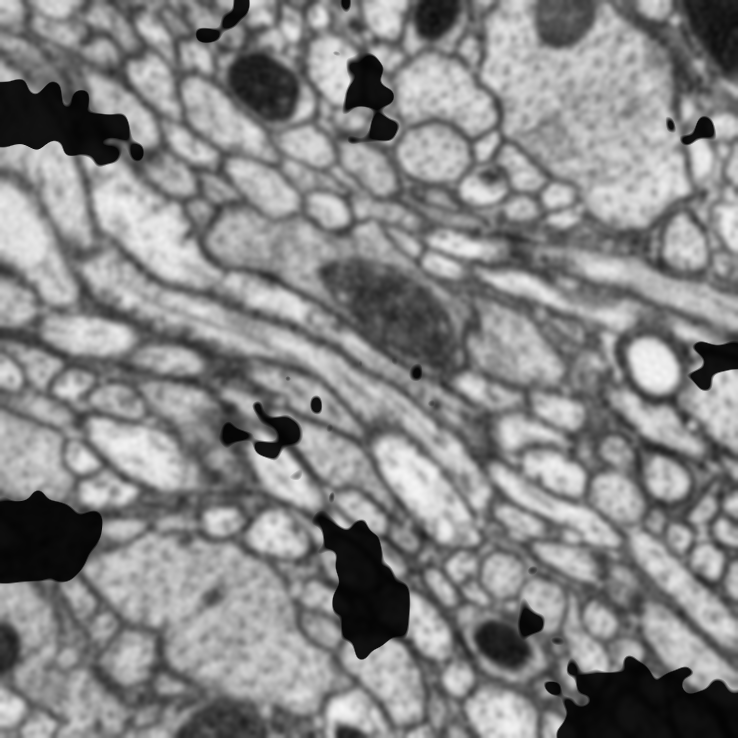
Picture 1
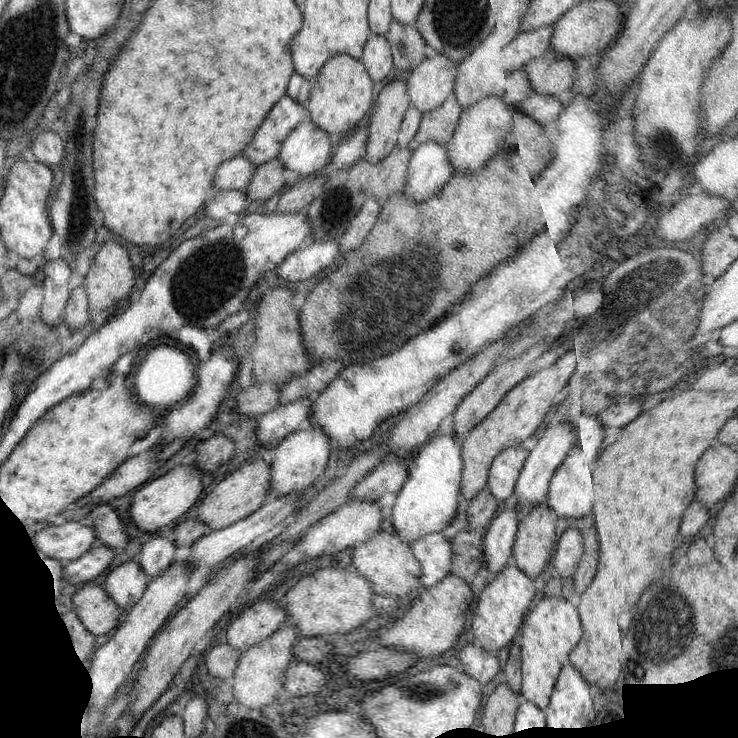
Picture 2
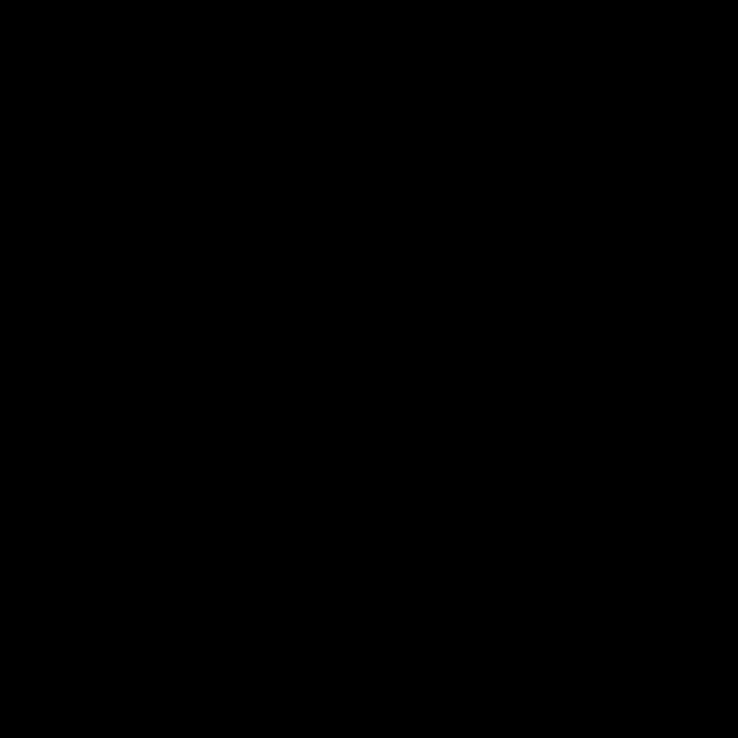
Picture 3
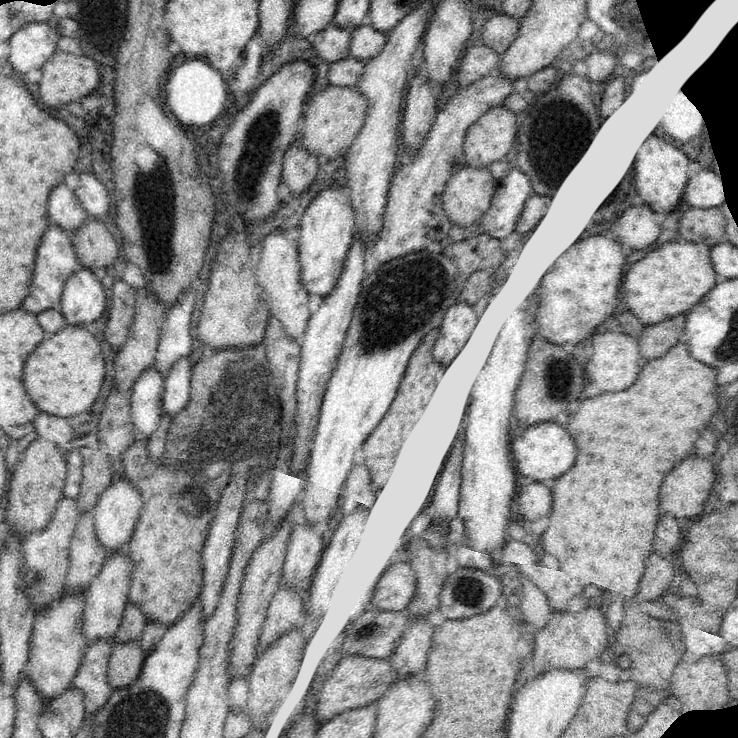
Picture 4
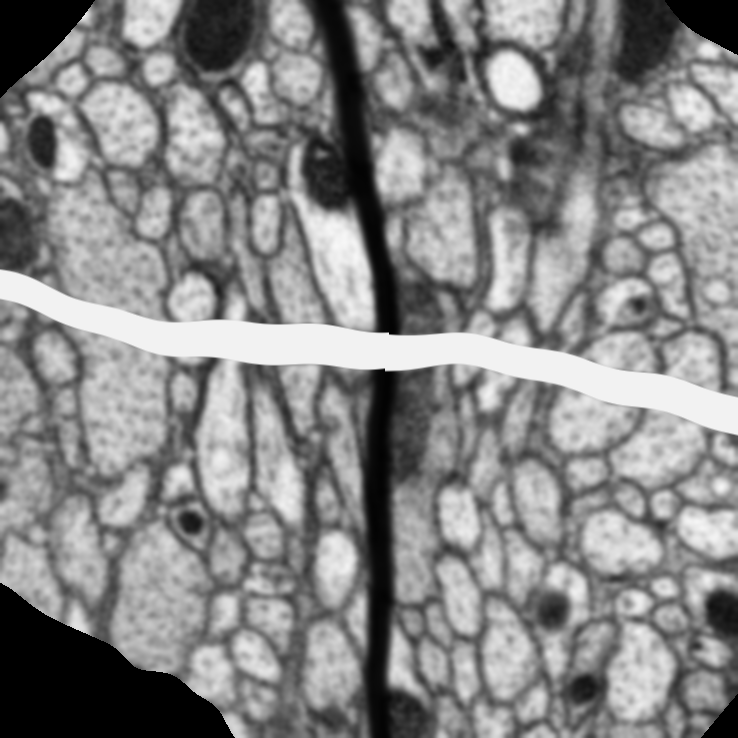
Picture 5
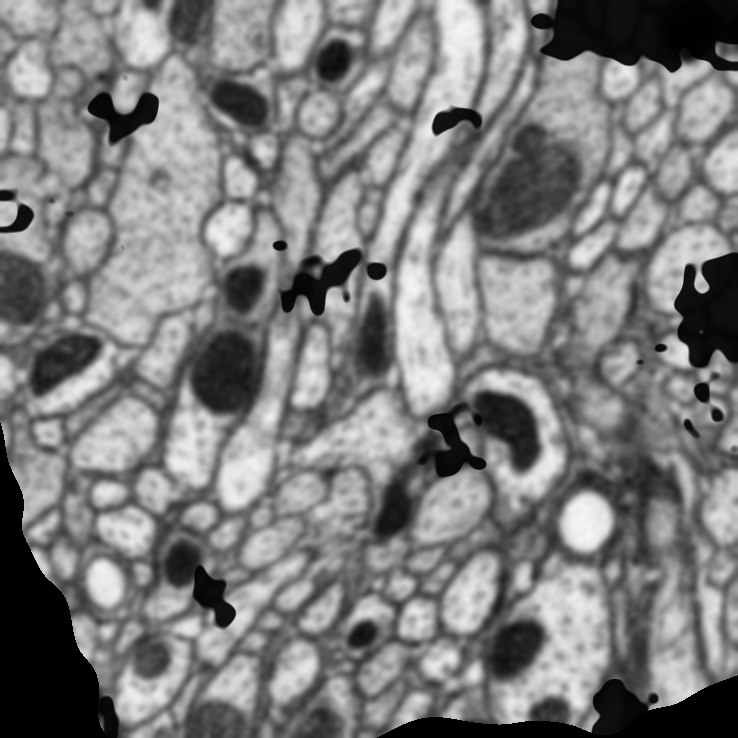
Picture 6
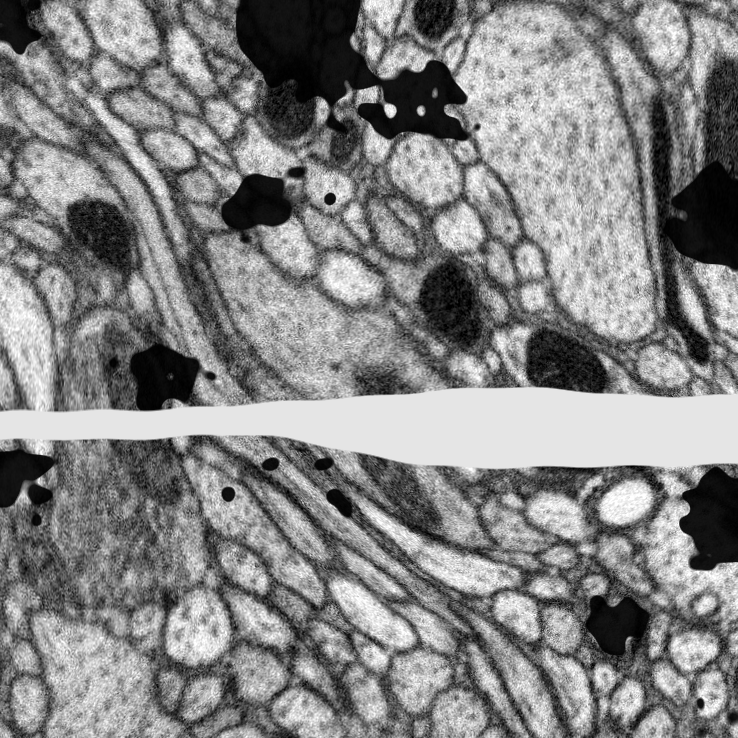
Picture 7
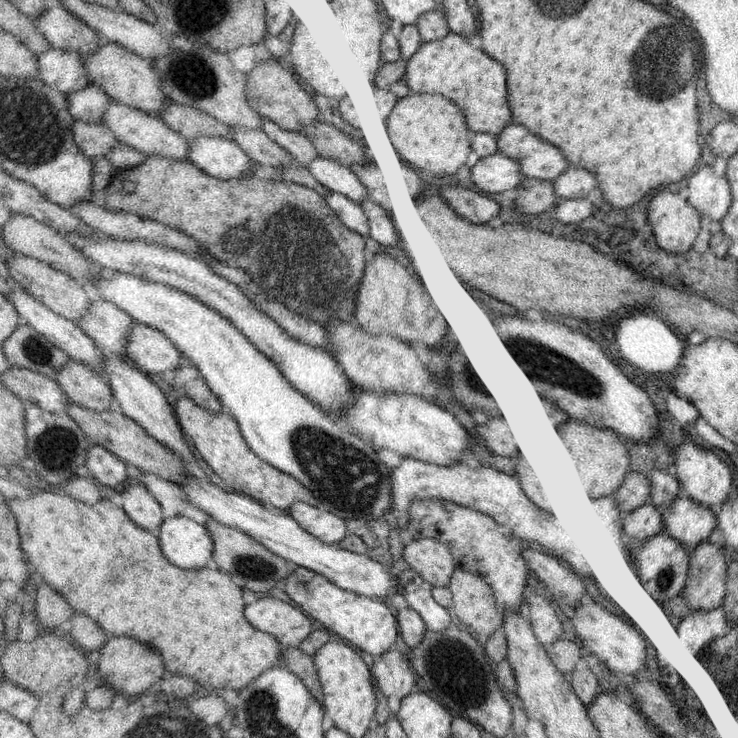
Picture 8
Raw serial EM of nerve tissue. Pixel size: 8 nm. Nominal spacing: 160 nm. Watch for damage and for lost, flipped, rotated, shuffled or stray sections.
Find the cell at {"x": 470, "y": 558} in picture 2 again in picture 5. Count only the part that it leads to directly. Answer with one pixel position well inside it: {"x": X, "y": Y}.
{"x": 230, "y": 98}

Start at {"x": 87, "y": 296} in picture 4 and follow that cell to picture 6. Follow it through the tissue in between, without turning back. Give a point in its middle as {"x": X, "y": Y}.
{"x": 681, "y": 350}

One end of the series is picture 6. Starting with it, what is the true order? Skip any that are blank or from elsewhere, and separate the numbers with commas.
6, 8, 4, 5, 1, 2, 7

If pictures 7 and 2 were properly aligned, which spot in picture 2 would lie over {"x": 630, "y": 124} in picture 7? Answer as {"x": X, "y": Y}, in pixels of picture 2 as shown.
{"x": 123, "y": 77}

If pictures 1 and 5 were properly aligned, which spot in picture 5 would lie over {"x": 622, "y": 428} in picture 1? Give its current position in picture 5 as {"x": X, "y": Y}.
{"x": 427, "y": 67}

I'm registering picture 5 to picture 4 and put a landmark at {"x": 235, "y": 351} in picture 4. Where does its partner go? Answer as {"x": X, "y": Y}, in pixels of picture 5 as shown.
{"x": 432, "y": 311}

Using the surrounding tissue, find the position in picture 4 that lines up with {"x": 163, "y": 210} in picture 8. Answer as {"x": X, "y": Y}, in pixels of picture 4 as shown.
{"x": 168, "y": 579}

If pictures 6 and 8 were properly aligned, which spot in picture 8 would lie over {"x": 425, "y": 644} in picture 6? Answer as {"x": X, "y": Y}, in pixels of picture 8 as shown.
{"x": 711, "y": 511}

